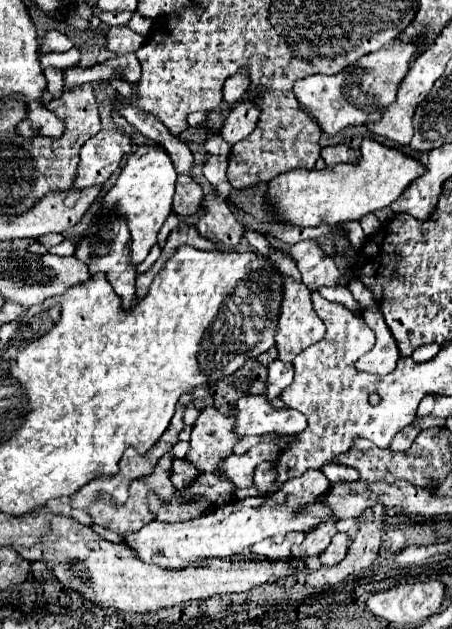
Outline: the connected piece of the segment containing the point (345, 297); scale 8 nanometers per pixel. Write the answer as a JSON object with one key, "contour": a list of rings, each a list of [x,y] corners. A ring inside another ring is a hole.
{"contour":[[[320,287],[318,293],[326,299],[326,301],[334,301],[334,303],[342,303],[348,311],[354,311],[356,315],[362,313],[360,303],[352,297],[352,293],[348,291],[348,287]]]}

